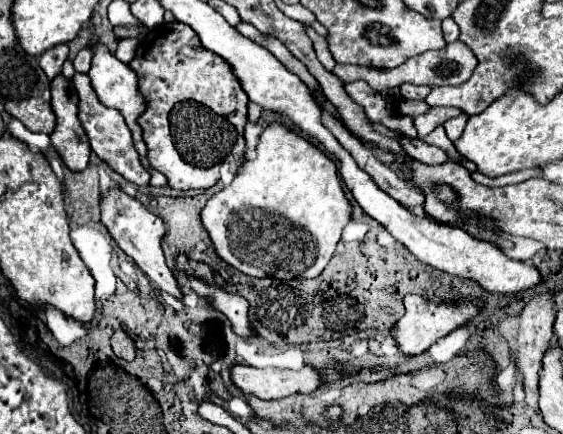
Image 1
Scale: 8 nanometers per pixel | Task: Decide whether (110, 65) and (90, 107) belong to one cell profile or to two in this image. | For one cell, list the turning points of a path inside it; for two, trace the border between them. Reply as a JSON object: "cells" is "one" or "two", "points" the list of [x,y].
{"cells":"two","points":[[88,74],[91,80],[91,87],[94,87],[98,100],[104,106],[116,109],[122,114],[126,124],[130,127],[134,141]]}

